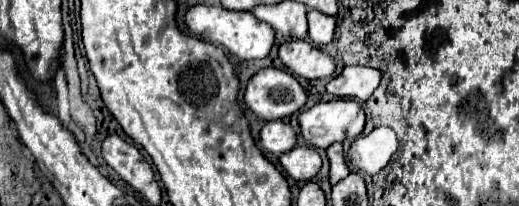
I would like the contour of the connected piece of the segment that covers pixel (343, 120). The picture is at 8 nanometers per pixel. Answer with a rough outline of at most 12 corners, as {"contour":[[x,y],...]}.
{"contour":[[319,102],[299,114],[313,148],[353,140],[365,126],[359,102]]}

